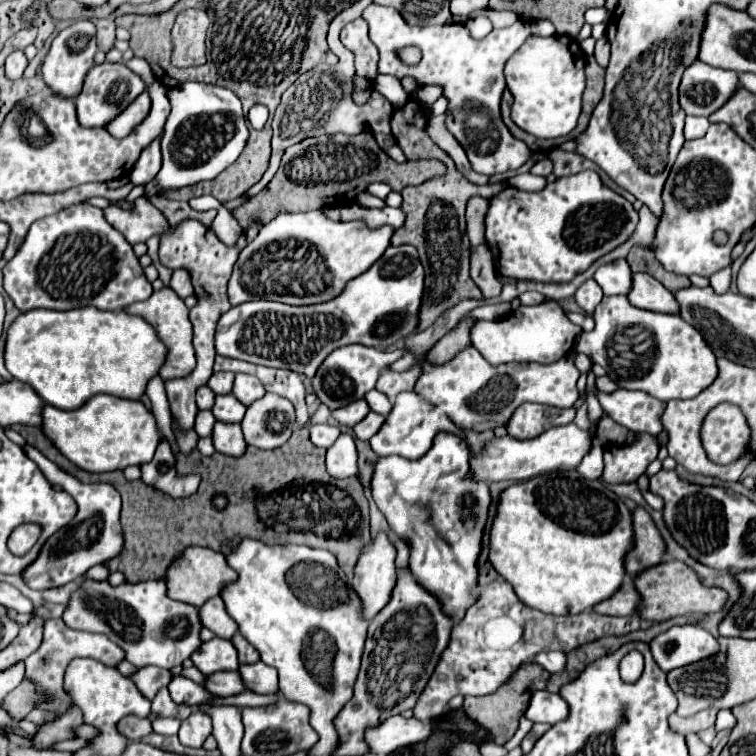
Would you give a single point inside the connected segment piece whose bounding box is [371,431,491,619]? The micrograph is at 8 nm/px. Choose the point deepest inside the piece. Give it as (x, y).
(430, 502)

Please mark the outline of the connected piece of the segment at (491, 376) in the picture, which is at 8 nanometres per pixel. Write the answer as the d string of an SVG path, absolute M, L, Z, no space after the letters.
M469 347L449 363L423 363L423 373L415 385L415 393L423 395L429 403L445 411L455 425L485 431L495 429L497 425L507 425L513 411L527 401L545 403L551 407L571 407L579 399L577 379L579 371L573 363L573 353L551 365L505 363L493 367L475 347Z

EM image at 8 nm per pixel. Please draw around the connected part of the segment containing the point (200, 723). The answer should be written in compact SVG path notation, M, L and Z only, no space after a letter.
M193 711L189 719L181 721L179 741L187 747L201 747L203 741L211 735L211 717L203 711Z

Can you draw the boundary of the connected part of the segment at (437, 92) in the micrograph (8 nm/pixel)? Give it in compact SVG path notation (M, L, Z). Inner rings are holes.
M419 87L411 97L423 107L431 107L441 97L441 87Z

